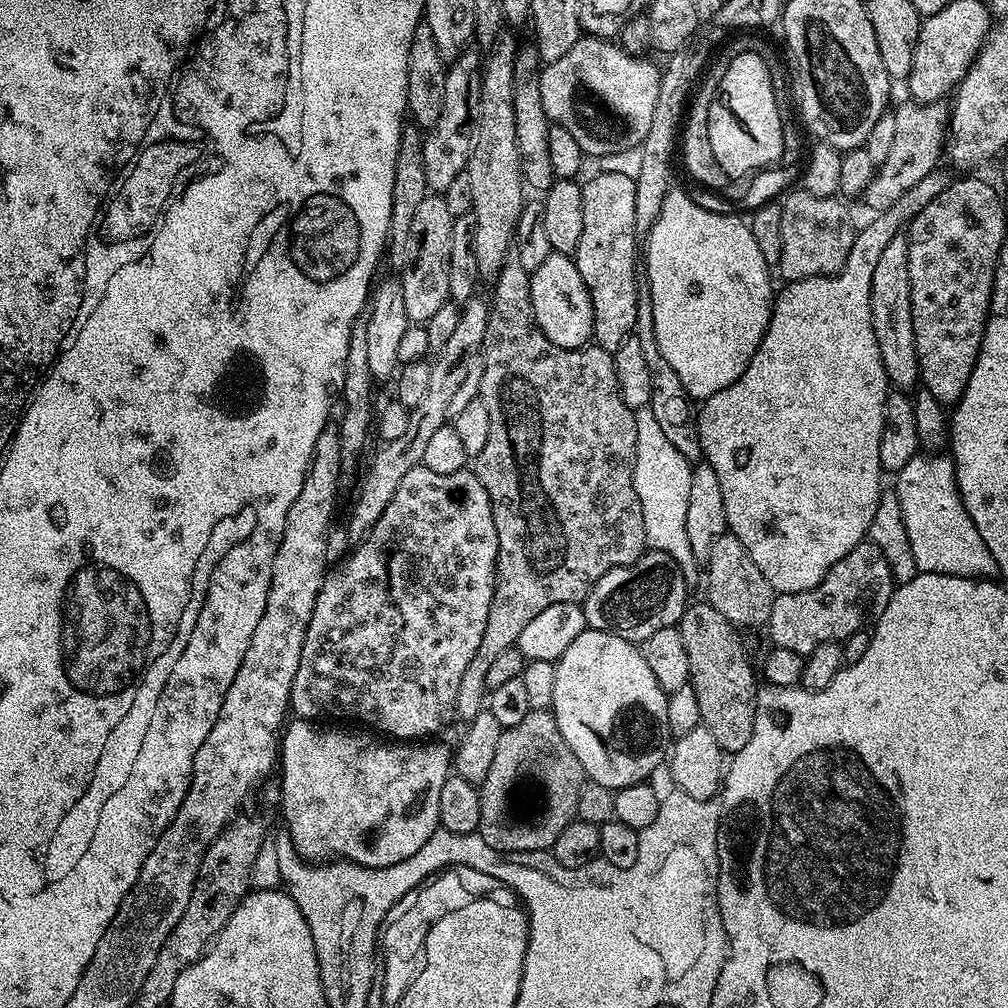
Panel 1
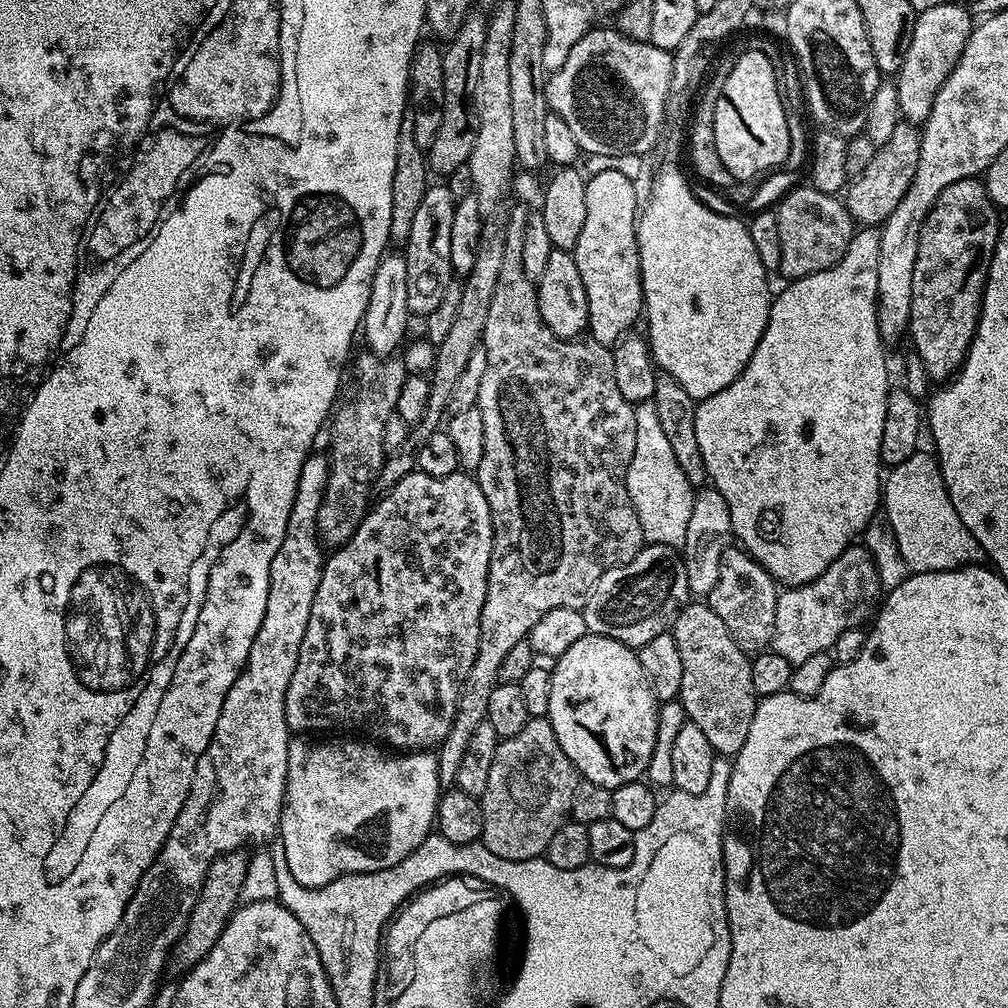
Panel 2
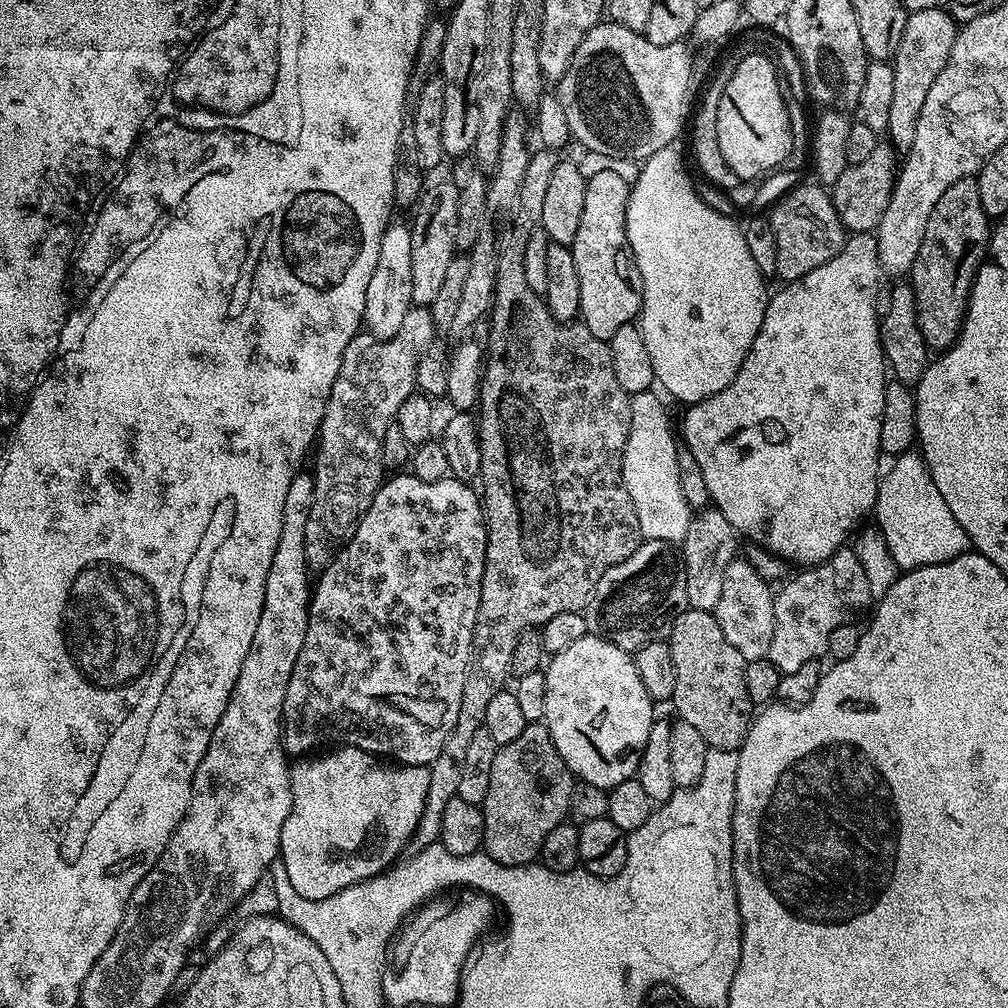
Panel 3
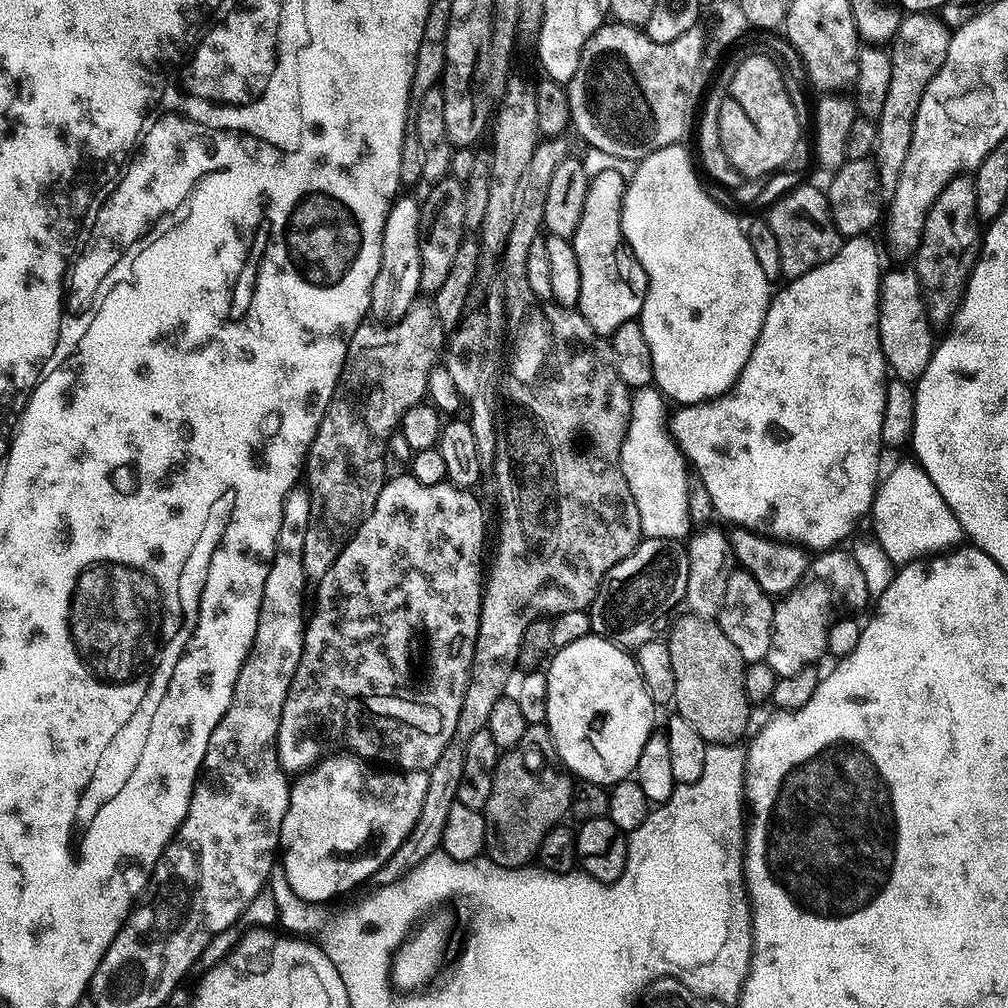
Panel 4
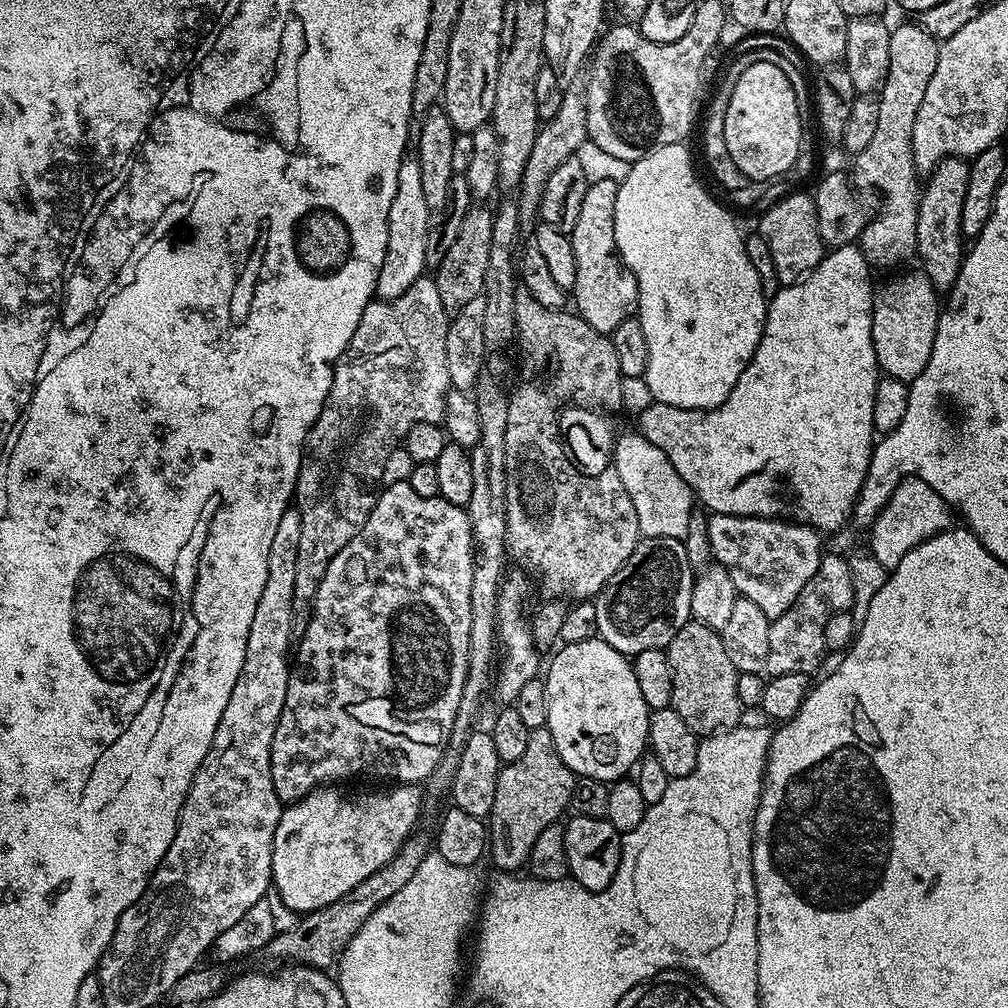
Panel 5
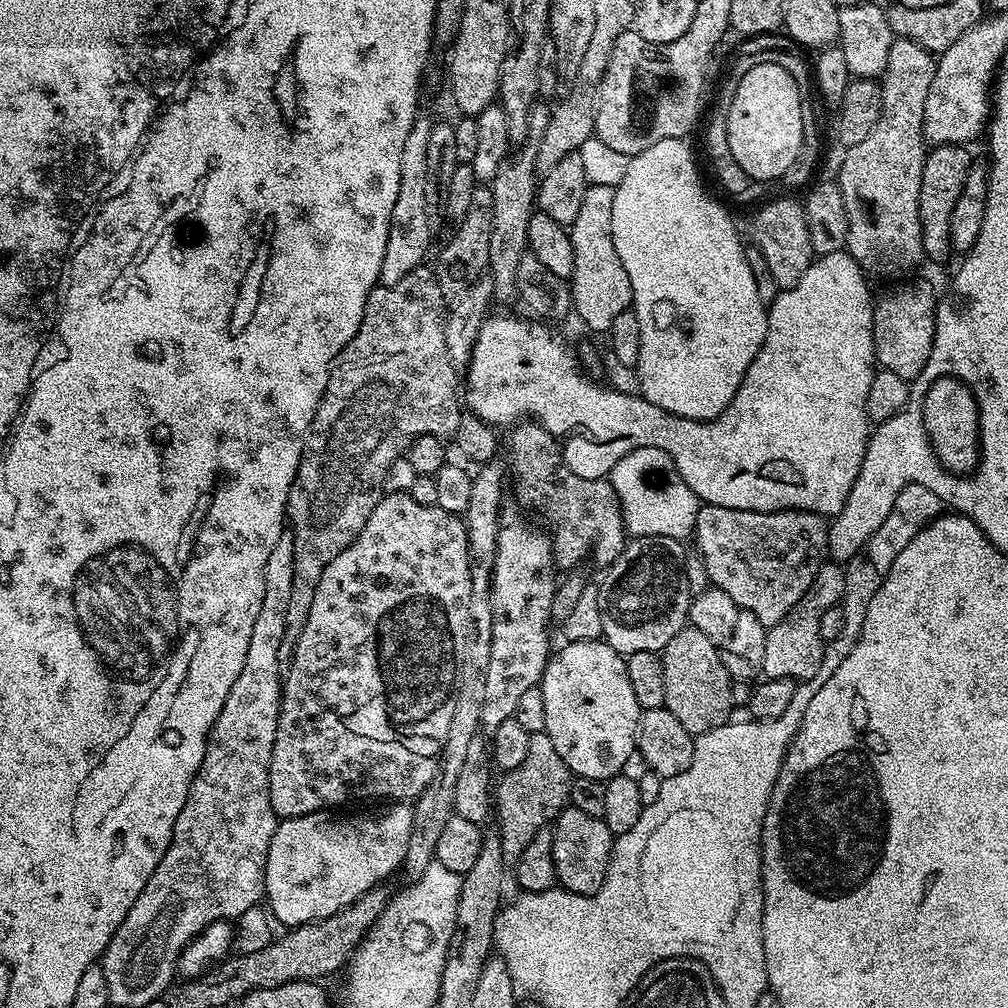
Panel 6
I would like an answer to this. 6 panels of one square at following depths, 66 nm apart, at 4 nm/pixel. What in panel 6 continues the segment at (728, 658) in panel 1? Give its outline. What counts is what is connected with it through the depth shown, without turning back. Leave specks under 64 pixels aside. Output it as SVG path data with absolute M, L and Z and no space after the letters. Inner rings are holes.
M686 626L670 638L662 653L666 678L664 707L678 718L678 722L682 722L682 726L686 726L693 737L729 723L731 716L728 715L734 712L730 702L734 677L728 670L725 657L720 657L716 648L719 648L717 641L702 634L702 630Z

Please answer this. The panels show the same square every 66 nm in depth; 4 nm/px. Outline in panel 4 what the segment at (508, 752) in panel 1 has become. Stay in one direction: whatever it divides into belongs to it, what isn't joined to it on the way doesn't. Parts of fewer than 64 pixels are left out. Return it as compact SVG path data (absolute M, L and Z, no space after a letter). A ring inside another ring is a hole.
M547 723L530 724L522 742L507 749L496 764L494 790L482 809L486 822L484 850L498 866L522 868L536 860L542 838L569 815L574 780L562 767Z

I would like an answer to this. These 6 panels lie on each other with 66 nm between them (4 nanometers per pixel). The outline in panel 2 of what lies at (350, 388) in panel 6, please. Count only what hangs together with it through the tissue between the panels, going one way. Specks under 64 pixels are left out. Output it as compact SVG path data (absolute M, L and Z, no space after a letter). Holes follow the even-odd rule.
M367 350L361 352L356 360L356 385L352 388L352 397L335 409L331 421L332 449L326 452L328 481L324 501L318 506L316 523L316 535L328 550L341 548L364 521L364 514L370 507L368 495L374 492L386 459L384 435L388 432L388 419L393 419L406 375L403 359L381 358Z

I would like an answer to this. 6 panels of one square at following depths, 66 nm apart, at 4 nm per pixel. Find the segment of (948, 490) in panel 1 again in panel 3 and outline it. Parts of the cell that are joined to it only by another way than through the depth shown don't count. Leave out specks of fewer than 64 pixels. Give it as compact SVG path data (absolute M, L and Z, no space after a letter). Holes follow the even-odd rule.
M906 452L895 457L891 464L892 469L883 473L876 490L874 524L880 529L882 538L886 538L886 546L890 546L890 555L899 568L911 570L941 564L969 551L966 530L962 530L958 518L950 514L950 506L946 506L946 498L942 498L938 486L934 486L934 478L923 455Z

